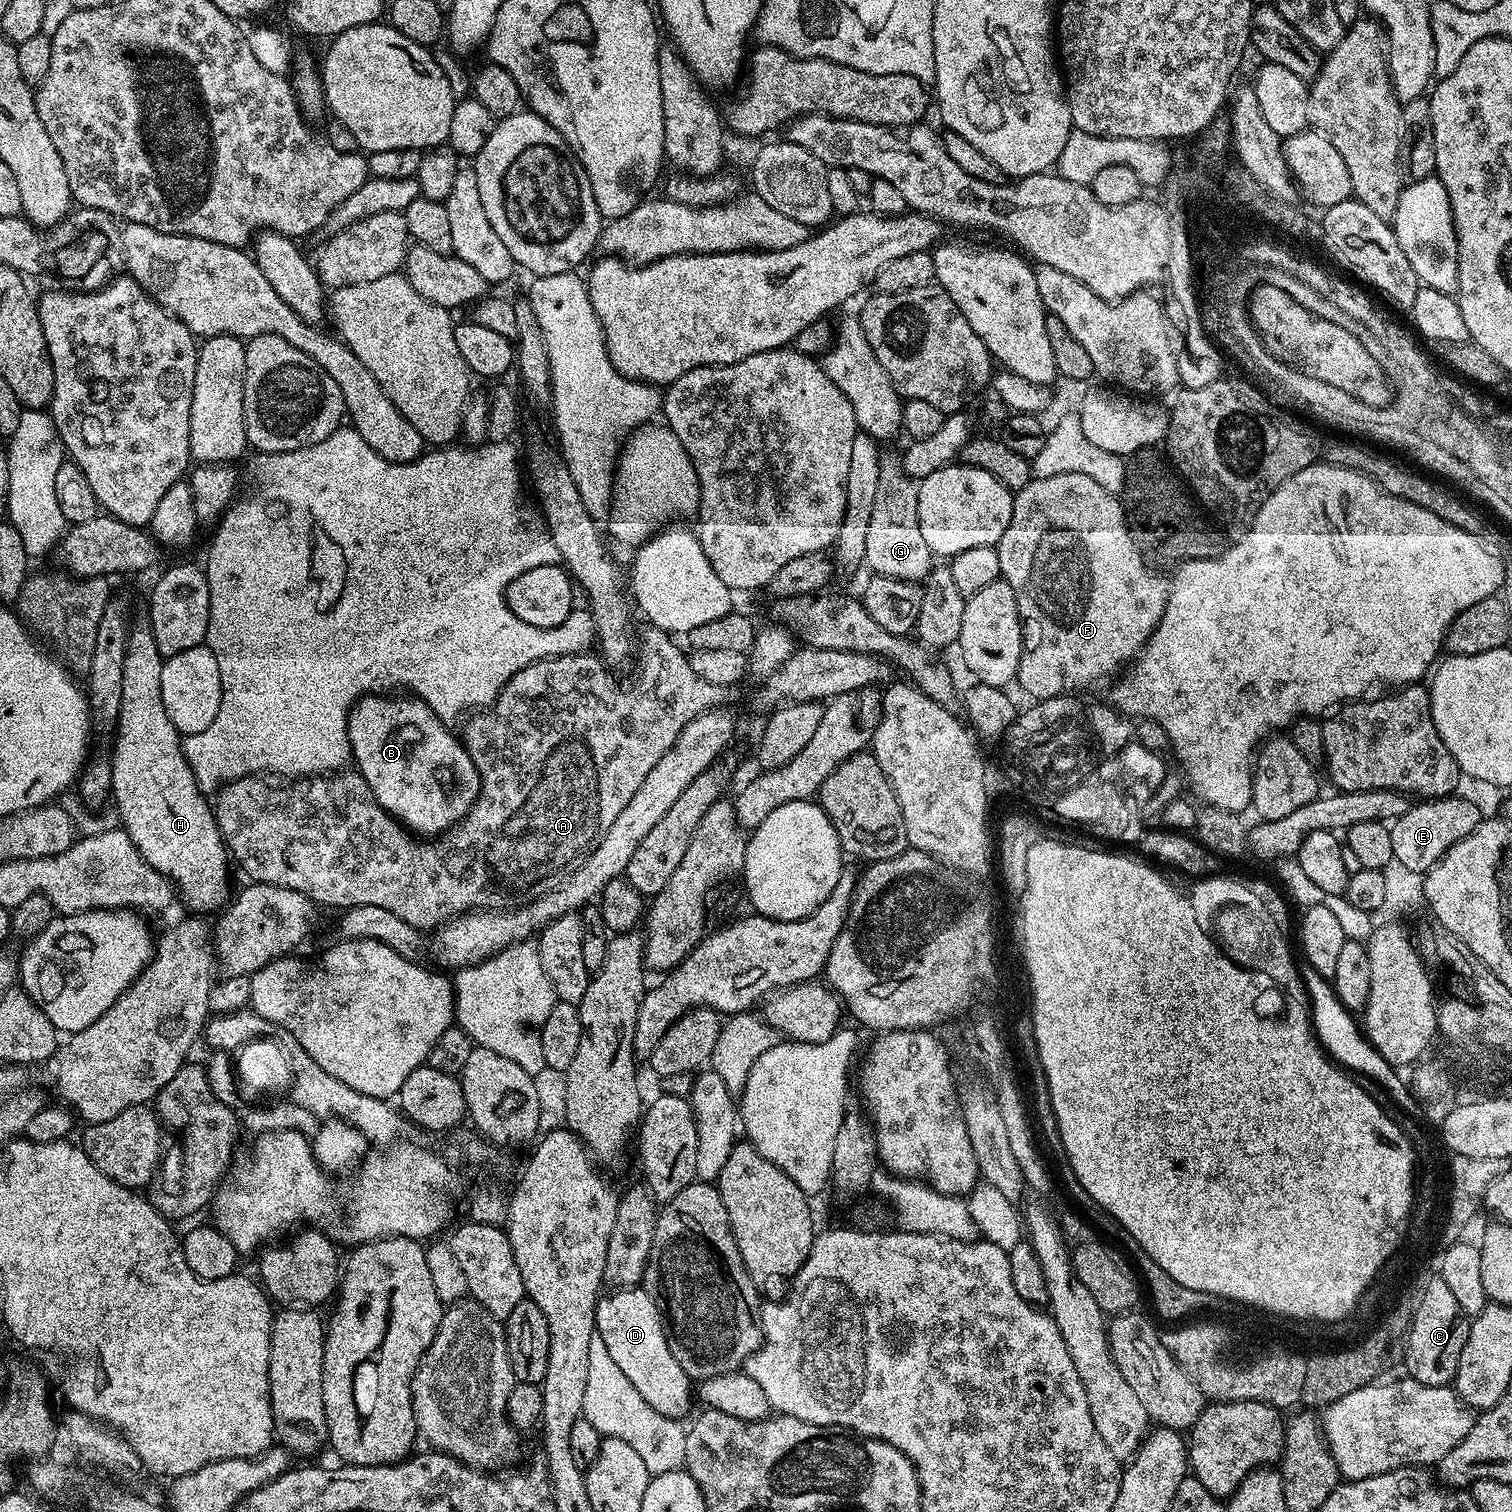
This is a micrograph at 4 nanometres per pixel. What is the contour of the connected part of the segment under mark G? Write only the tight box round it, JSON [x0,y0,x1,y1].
[864,455,934,582]

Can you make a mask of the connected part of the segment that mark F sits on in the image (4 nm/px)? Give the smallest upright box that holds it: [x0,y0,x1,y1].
[995,472,1169,701]

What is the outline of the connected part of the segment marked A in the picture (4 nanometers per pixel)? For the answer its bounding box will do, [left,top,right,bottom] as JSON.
[214,626,730,930]

